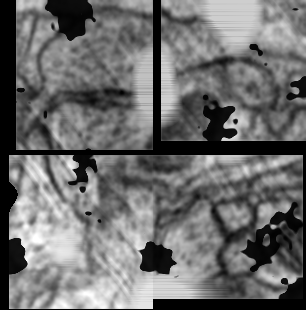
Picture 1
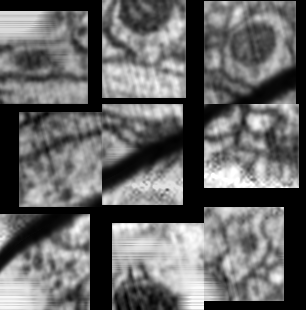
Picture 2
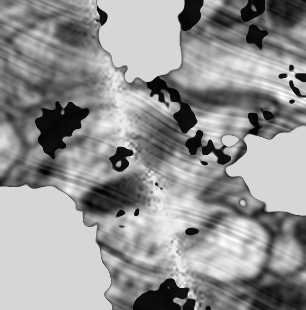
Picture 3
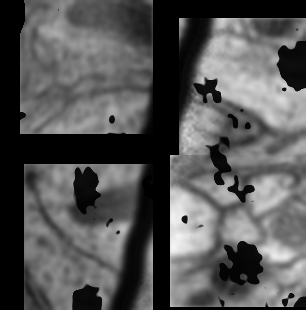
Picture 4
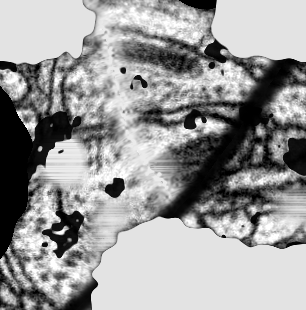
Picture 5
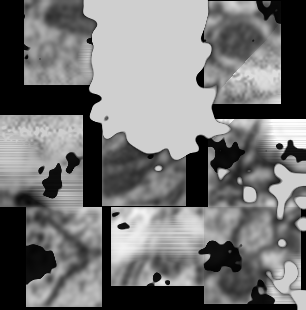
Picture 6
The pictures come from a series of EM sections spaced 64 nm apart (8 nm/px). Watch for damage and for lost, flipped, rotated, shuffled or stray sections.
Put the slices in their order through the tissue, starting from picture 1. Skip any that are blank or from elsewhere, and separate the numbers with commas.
1, 5, 6, 4, 3, 2

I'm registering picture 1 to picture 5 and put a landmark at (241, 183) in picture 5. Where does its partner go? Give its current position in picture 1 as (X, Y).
(243, 174)

